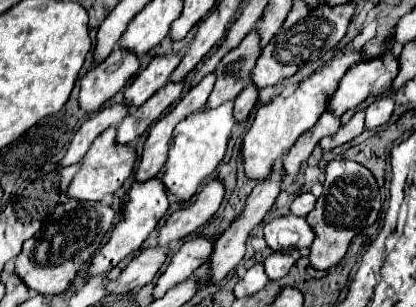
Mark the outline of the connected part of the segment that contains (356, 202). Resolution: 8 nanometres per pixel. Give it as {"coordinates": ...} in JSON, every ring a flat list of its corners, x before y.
{"coordinates":[[333,159,325,167,325,181,323,181,323,195,317,199,315,209,305,217,311,229,315,231,315,239,311,245,311,265,315,269,331,269,335,267,351,239,363,231,365,227,373,225,381,209,381,195,379,195,379,185,373,177,373,173,363,167,357,161,349,159]]}

